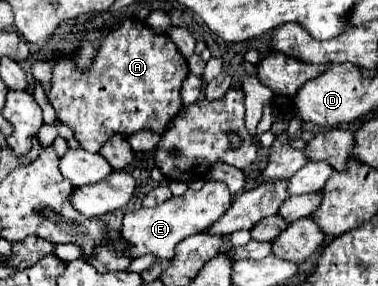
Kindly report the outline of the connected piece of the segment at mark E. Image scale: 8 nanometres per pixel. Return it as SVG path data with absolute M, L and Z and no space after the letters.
M205 181L203 189L199 191L185 191L179 197L171 197L163 205L153 209L137 209L129 211L123 217L121 235L129 243L129 249L123 253L127 257L141 257L145 253L155 255L157 259L171 259L175 253L175 245L189 235L207 231L231 205L231 193L225 183L219 181Z

